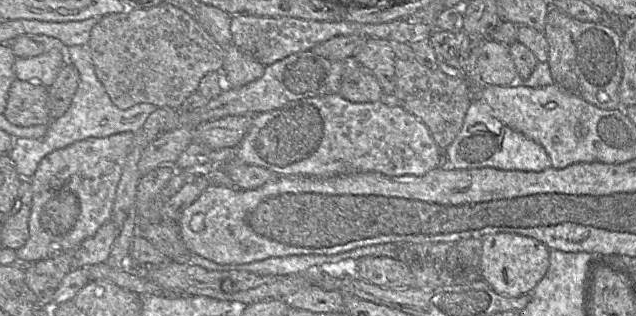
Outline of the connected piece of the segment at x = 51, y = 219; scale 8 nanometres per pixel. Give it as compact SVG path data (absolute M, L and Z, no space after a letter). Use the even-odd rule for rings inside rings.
M134 133L87 138L53 151L39 163L30 180L32 208L27 242L16 250L17 262L31 264L57 253L73 252L111 220L116 190Z

